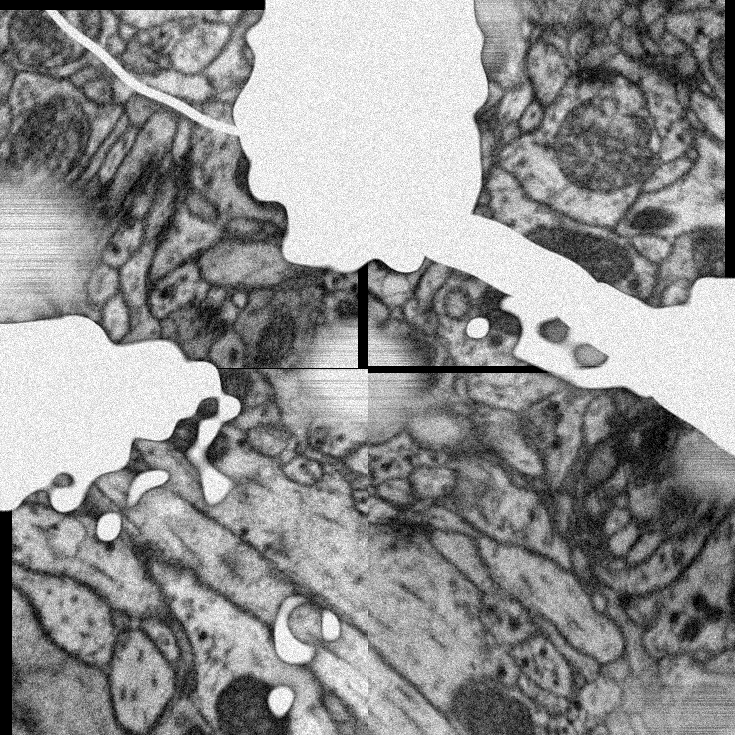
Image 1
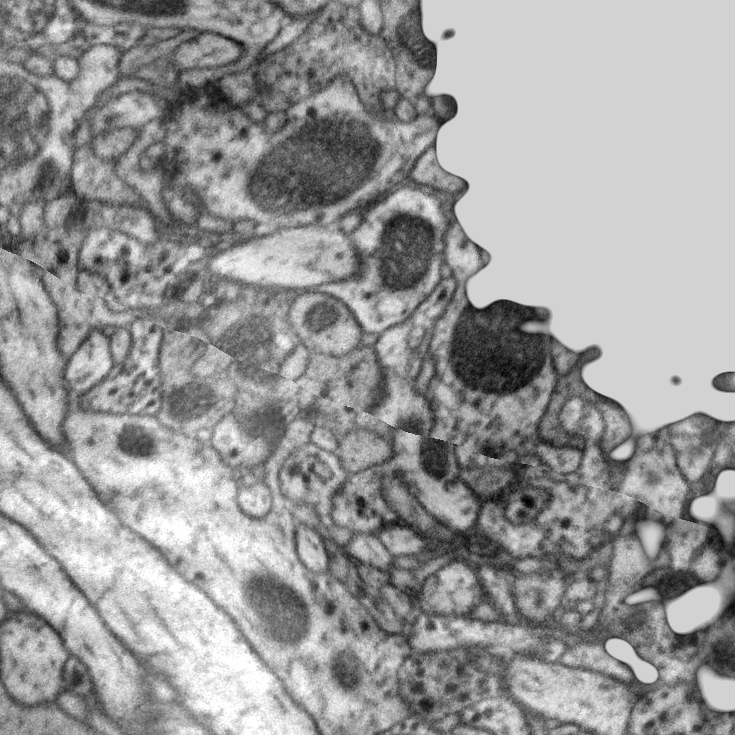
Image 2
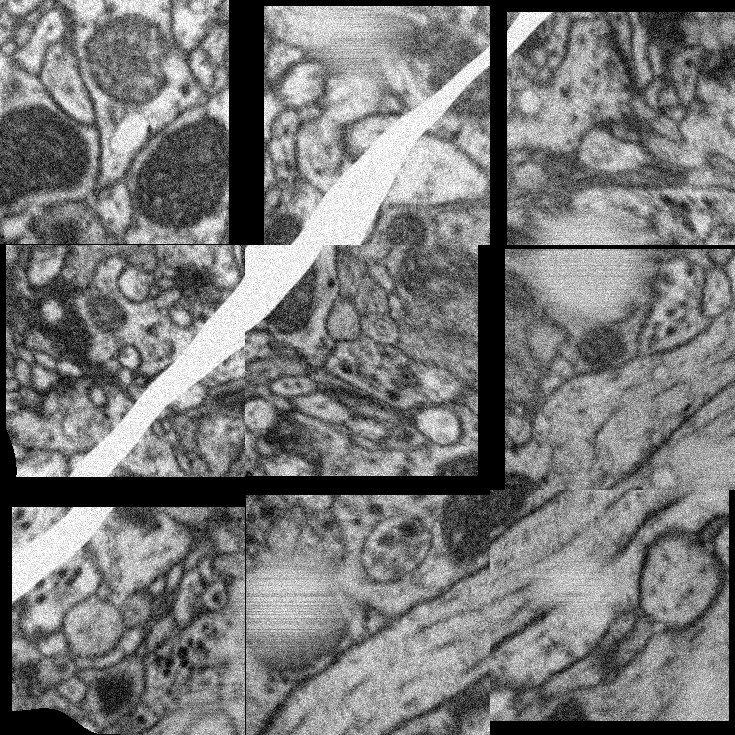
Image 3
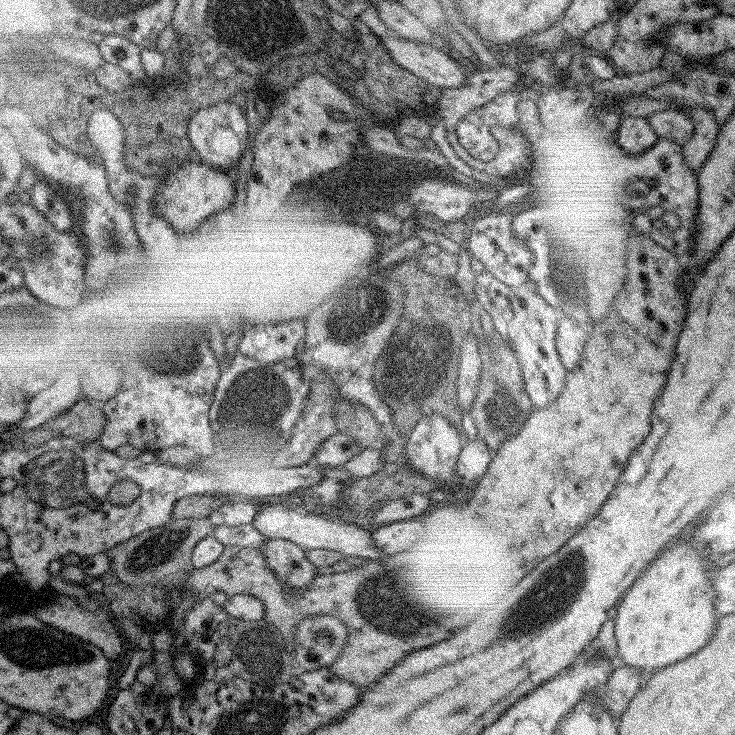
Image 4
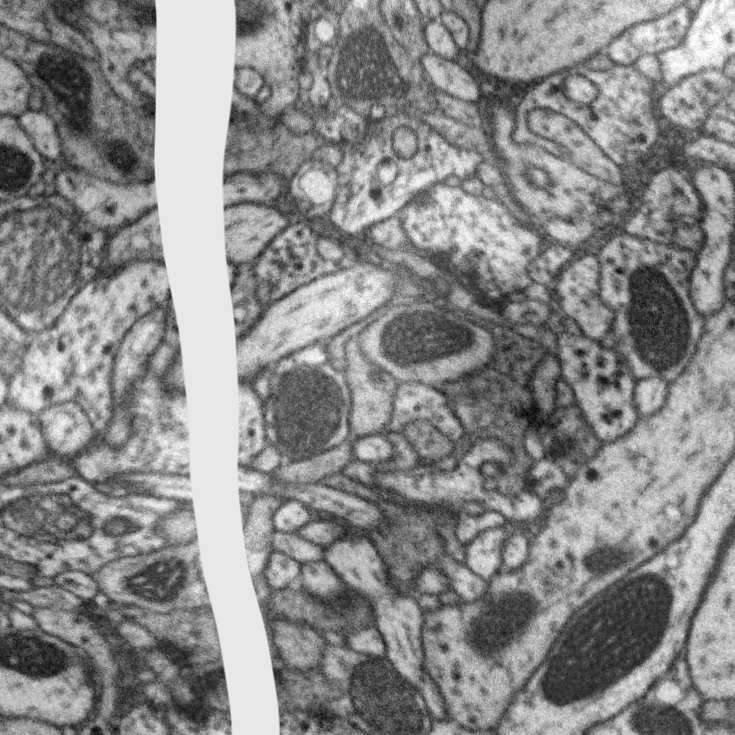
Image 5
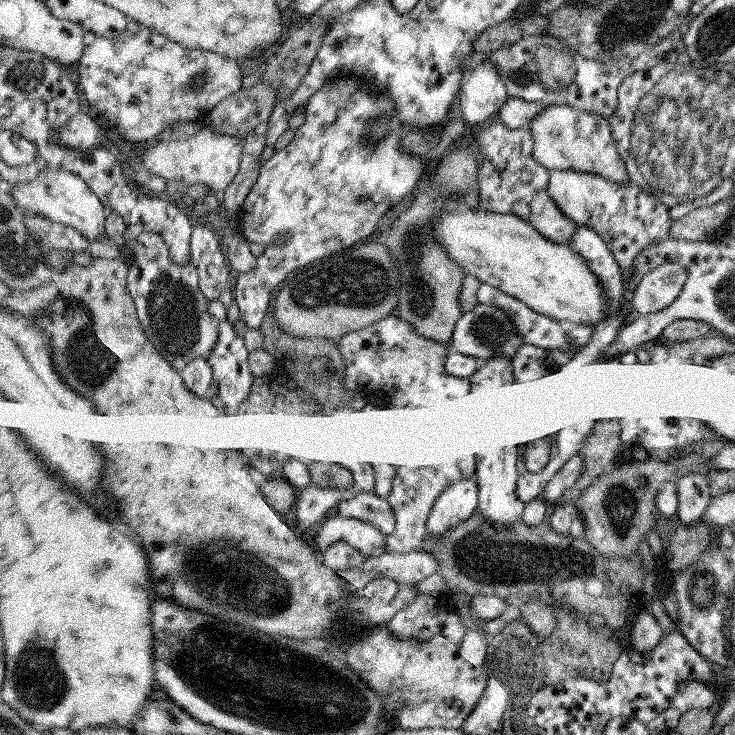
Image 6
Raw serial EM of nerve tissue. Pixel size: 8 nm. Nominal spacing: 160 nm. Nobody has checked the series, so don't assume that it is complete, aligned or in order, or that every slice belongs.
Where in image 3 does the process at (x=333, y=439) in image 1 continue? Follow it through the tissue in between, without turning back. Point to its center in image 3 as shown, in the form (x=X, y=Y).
(x=386, y=375)

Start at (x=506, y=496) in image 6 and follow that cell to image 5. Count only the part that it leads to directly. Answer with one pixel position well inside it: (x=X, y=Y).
(x=353, y=561)

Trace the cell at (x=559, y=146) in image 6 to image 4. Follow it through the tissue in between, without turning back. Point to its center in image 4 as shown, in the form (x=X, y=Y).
(x=189, y=194)

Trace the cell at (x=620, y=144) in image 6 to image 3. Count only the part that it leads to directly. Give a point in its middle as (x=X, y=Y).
(x=61, y=79)

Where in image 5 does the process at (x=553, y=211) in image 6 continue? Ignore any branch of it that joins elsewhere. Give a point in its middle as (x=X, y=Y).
(x=240, y=309)

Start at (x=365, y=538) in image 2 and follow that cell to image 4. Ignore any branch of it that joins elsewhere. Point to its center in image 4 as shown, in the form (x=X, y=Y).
(x=242, y=536)

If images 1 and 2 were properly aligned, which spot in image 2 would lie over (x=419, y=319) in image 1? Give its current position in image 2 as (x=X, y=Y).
(x=405, y=345)

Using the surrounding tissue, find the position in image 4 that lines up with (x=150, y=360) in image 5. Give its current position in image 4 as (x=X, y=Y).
(x=164, y=342)

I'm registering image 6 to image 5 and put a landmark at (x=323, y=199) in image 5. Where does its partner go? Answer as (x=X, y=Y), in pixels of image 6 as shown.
(x=472, y=91)

